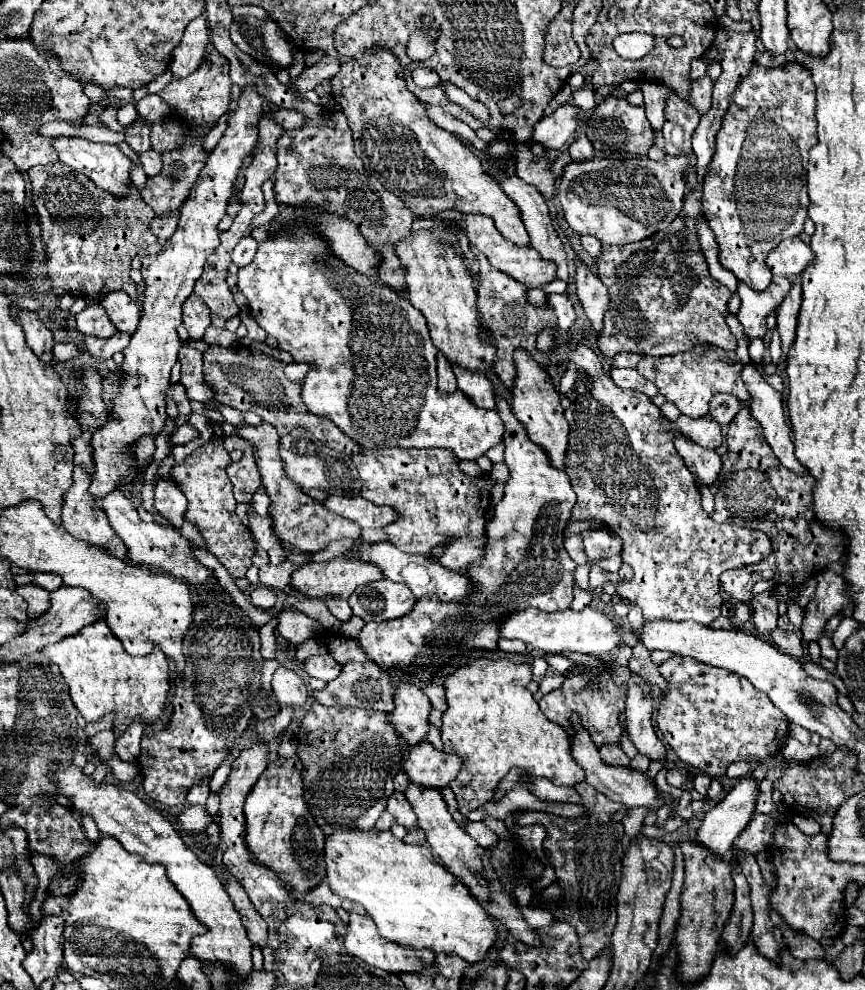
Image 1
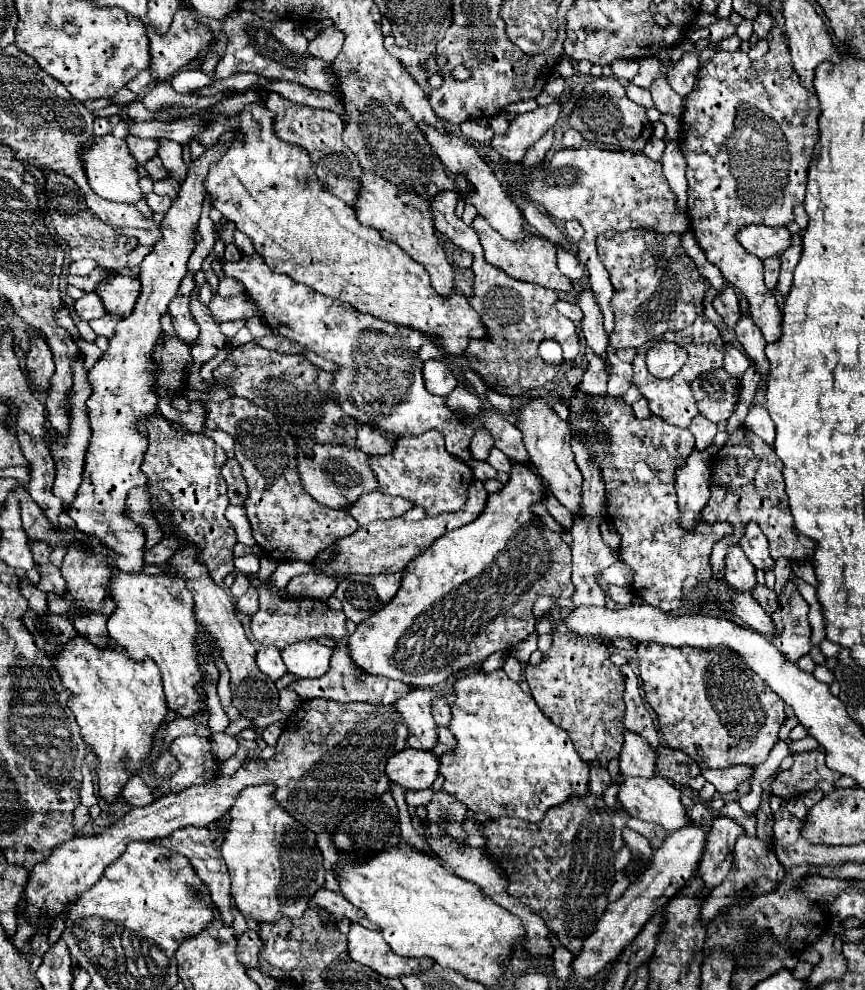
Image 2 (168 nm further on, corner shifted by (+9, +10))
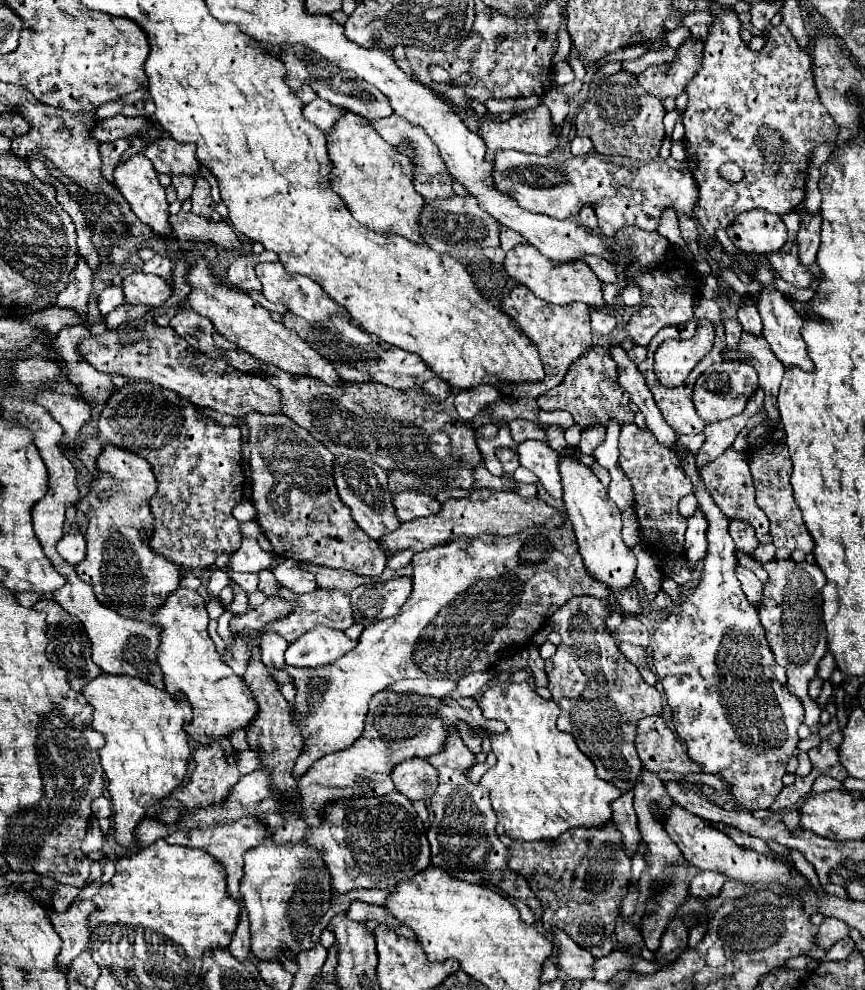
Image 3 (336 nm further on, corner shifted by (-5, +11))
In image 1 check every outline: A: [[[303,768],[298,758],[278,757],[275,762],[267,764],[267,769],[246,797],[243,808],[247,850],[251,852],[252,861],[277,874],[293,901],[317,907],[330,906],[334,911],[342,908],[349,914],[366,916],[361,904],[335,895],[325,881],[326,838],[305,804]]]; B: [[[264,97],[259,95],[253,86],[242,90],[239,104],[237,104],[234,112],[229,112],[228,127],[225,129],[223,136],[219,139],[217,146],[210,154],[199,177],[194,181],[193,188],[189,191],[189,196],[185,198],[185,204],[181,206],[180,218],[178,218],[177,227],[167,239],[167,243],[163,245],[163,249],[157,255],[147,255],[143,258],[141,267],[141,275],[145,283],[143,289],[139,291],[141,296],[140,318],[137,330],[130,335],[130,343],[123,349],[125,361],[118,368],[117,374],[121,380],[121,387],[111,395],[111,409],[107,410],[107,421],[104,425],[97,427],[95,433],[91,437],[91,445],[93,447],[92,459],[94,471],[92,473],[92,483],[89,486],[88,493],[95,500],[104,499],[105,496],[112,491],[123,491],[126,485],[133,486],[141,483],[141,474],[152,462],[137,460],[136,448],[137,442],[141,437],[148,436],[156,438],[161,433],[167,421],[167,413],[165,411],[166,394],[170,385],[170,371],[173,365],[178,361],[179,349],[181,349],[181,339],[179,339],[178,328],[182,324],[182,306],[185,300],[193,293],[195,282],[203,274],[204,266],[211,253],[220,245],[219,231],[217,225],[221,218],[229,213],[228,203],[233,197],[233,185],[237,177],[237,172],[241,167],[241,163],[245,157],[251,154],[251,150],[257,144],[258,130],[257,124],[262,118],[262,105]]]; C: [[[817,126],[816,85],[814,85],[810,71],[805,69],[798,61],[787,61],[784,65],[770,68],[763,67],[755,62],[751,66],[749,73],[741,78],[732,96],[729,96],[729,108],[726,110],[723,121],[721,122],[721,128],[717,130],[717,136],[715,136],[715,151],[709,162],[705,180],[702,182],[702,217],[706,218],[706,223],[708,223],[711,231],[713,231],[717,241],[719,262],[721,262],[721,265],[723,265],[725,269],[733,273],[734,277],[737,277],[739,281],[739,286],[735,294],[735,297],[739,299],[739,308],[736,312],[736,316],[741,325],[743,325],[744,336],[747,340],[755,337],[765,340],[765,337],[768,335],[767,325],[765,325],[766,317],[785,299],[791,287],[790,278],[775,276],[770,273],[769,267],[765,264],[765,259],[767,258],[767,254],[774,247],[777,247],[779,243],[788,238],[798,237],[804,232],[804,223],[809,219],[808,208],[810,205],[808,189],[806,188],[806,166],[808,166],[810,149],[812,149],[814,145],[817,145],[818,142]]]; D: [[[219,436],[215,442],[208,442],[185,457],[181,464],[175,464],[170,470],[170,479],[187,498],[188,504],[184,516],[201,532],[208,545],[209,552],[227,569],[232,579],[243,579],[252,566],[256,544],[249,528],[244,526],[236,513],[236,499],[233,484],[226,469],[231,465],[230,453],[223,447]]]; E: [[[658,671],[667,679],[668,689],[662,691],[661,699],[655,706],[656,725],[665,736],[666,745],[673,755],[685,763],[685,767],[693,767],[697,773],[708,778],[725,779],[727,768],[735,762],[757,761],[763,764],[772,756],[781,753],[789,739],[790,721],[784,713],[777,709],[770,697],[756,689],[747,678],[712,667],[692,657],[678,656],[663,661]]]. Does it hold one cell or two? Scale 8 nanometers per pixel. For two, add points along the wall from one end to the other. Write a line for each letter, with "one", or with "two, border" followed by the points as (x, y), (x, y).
A: two, border (324, 881), (310, 889), (302, 897), (302, 901)
B: one
C: two, border (774, 275), (762, 291), (756, 291), (744, 282), (739, 282)
D: one
E: one

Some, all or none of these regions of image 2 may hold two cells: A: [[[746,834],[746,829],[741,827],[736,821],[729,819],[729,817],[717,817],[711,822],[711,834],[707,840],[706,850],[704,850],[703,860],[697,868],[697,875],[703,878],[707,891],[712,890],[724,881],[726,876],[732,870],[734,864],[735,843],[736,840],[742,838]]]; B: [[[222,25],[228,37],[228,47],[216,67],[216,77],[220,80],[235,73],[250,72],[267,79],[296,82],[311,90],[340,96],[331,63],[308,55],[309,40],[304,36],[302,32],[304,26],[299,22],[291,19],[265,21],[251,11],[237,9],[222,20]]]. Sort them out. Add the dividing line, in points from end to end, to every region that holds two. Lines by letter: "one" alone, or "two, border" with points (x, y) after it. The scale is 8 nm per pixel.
A: one
B: one

